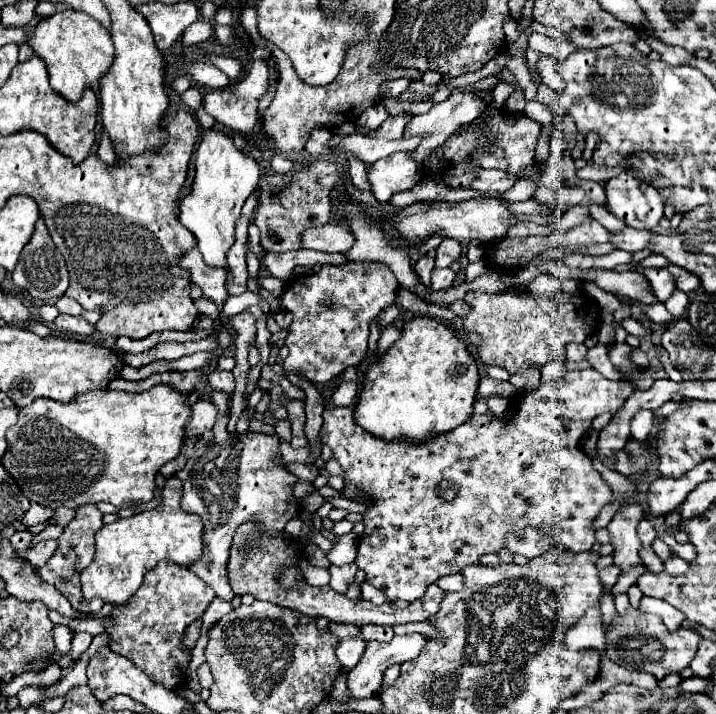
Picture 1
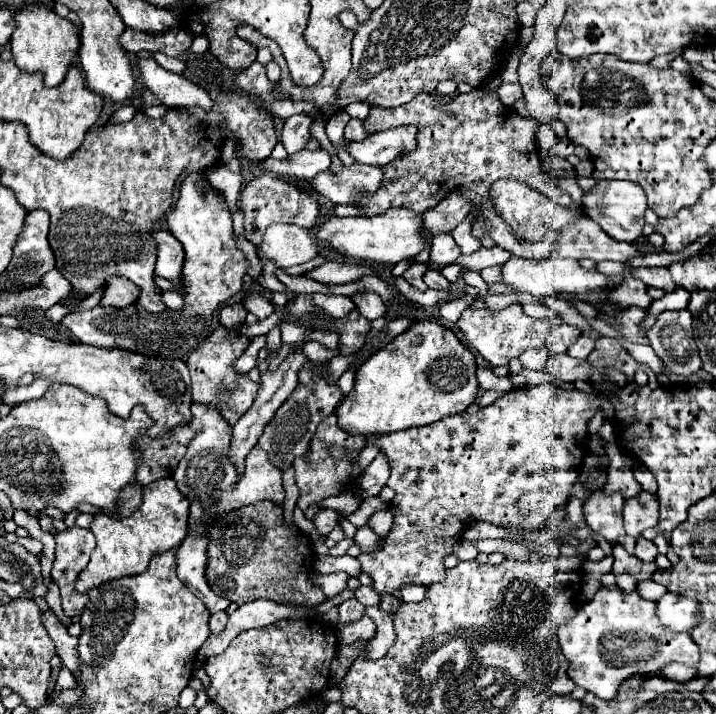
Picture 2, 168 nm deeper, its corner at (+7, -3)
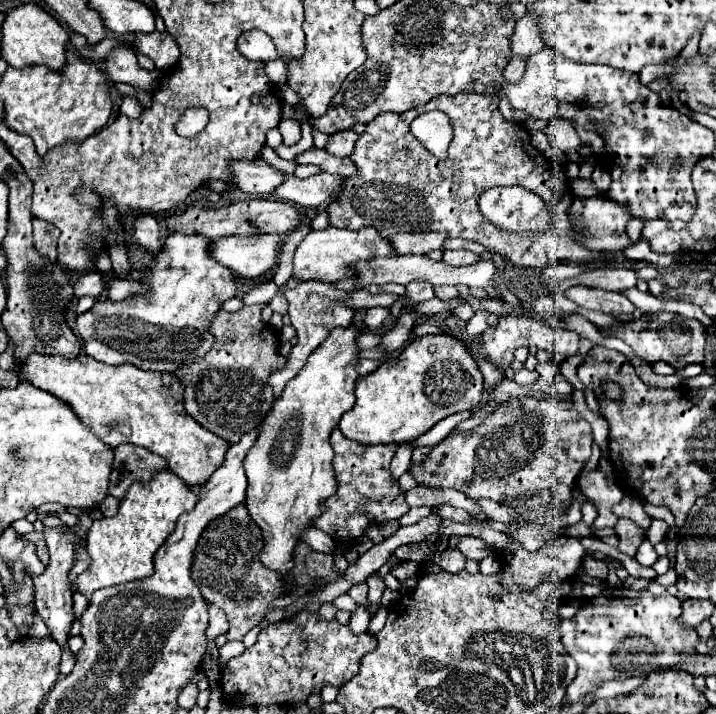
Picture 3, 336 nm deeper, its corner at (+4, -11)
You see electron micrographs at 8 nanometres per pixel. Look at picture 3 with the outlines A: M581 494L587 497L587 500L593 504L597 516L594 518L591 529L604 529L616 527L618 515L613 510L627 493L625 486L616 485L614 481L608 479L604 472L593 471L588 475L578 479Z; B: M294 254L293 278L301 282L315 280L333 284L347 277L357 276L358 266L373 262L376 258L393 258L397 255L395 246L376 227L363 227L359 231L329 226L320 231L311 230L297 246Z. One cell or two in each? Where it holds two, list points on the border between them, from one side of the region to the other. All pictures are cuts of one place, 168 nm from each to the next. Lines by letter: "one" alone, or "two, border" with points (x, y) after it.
A: one
B: one

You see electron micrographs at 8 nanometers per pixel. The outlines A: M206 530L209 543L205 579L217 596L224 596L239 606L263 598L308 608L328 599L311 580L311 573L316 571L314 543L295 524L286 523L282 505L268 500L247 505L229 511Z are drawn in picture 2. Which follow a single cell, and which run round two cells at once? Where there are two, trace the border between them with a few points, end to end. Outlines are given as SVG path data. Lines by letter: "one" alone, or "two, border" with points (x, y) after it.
A: one

